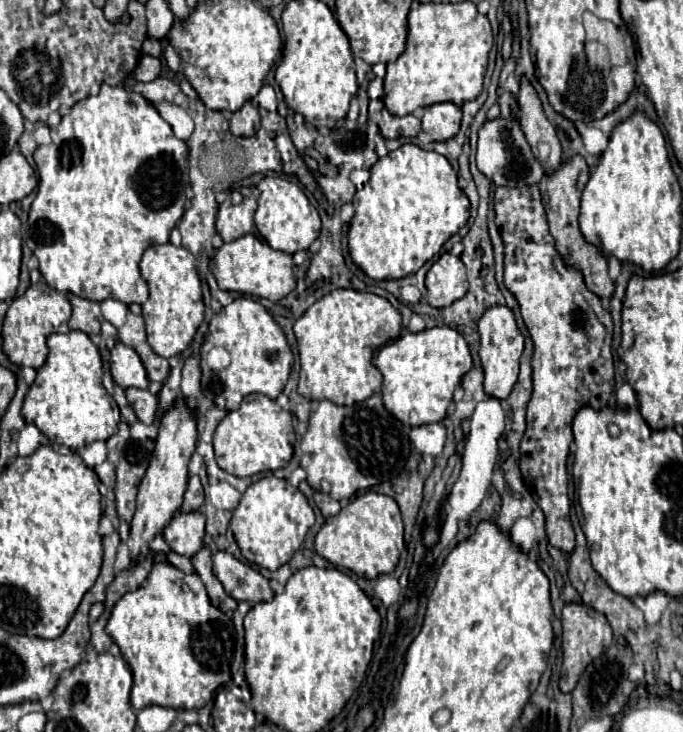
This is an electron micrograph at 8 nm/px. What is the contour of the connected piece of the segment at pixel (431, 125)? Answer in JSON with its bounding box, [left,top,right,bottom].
[421,103,461,141]

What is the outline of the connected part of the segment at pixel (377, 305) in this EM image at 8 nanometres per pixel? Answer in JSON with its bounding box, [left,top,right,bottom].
[293,289,403,405]

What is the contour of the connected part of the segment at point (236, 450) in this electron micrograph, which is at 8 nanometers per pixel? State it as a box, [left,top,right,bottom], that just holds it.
[213,393,293,477]

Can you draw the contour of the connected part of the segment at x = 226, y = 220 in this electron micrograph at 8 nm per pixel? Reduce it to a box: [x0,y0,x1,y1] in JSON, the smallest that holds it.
[217,188,257,241]

